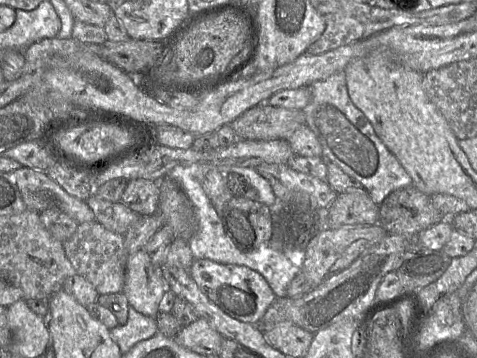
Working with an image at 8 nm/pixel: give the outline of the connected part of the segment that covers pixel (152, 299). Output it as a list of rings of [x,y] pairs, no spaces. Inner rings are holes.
[[[144,248],[128,256],[123,293],[130,306],[143,315],[155,318],[166,291],[160,267],[155,266]]]

